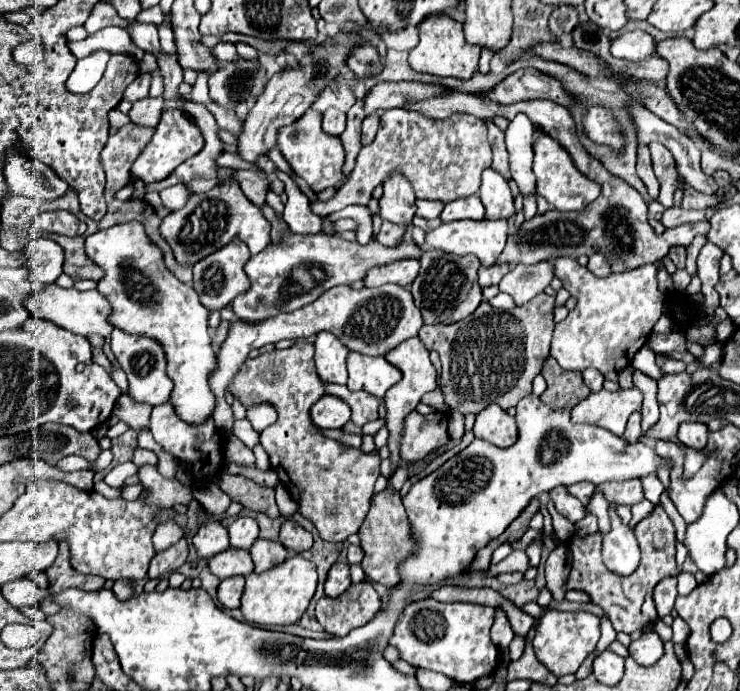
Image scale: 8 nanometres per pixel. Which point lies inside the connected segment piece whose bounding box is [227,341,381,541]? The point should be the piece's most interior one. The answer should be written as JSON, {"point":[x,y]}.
{"point":[332,485]}

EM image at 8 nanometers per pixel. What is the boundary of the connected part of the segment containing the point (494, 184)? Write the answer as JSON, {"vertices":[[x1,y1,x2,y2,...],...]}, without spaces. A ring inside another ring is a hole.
{"vertices":[[485,169,483,173,479,199,485,207,485,219,509,219,515,215,511,189,507,181,493,169]]}

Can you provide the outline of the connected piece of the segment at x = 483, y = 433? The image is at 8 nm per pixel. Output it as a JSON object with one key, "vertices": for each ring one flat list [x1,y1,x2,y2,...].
{"vertices":[[487,405,475,419,473,433,477,439,485,439,495,447,509,447,517,441,515,419,501,411,499,405]]}

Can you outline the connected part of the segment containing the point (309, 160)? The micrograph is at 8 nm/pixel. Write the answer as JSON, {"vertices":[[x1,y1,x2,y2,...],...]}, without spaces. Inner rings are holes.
{"vertices":[[307,109,301,121,295,121,293,125,281,129,279,137,279,149,287,163,293,167,293,171,311,187,311,189,325,189,327,183,339,183,341,181,341,165,345,161,345,151,339,137,325,135,321,129,321,113]]}

